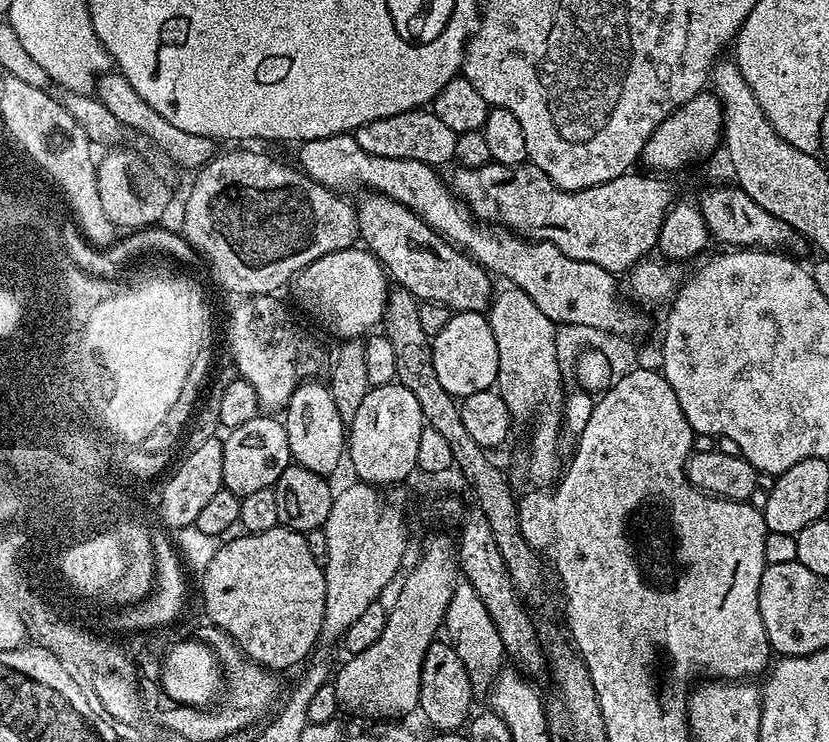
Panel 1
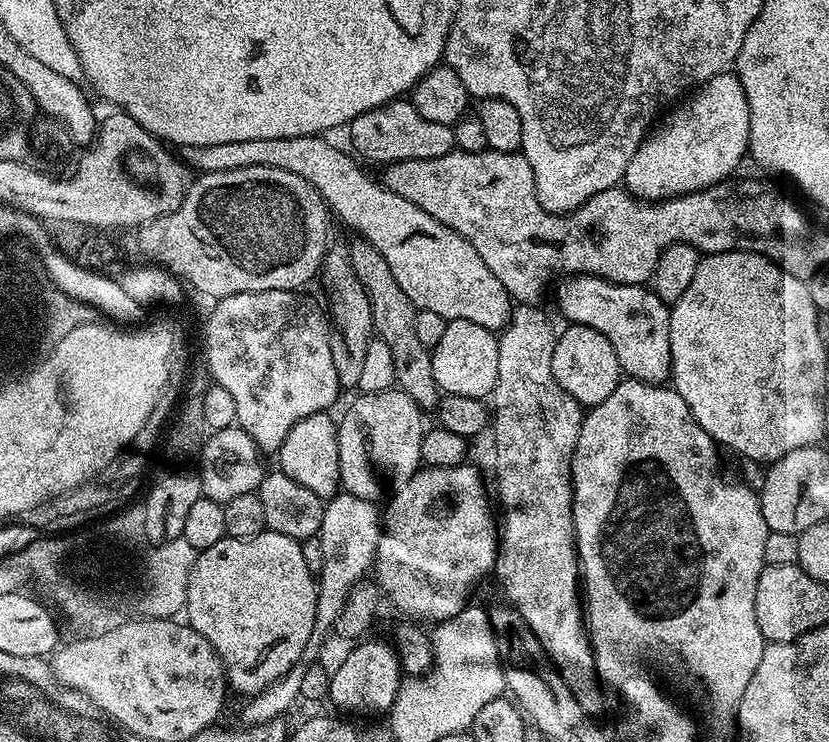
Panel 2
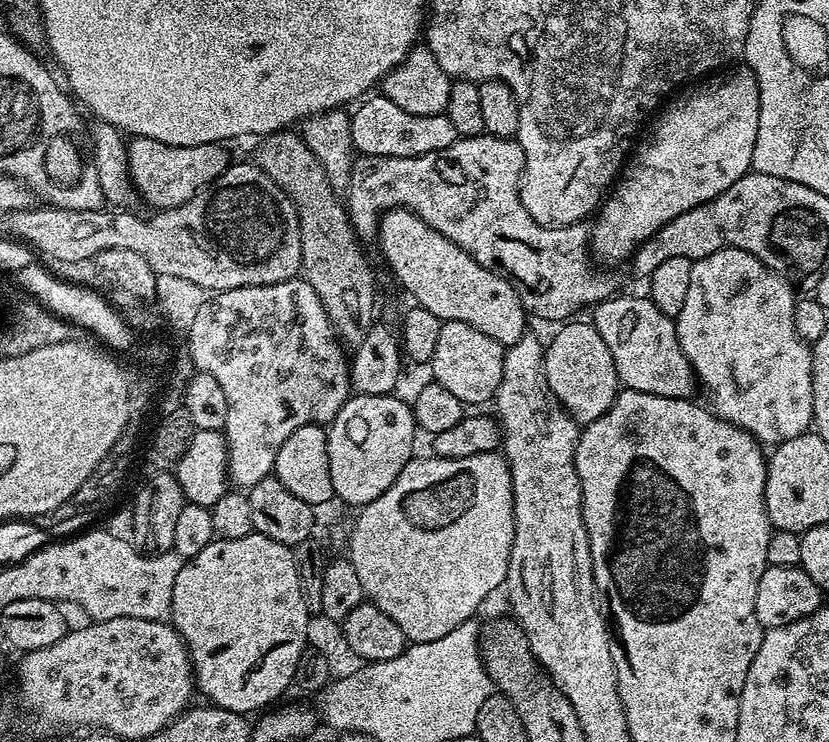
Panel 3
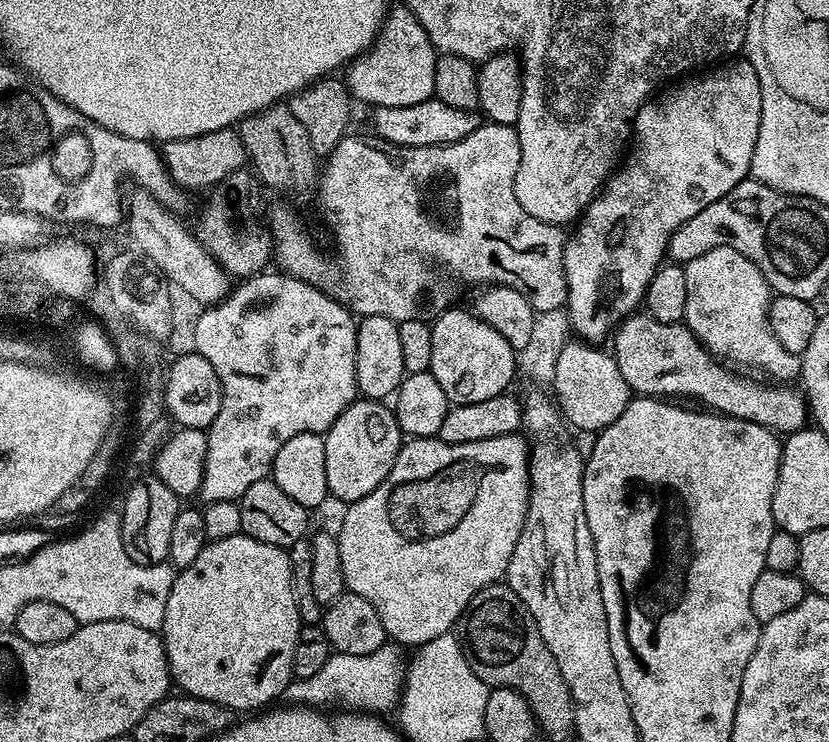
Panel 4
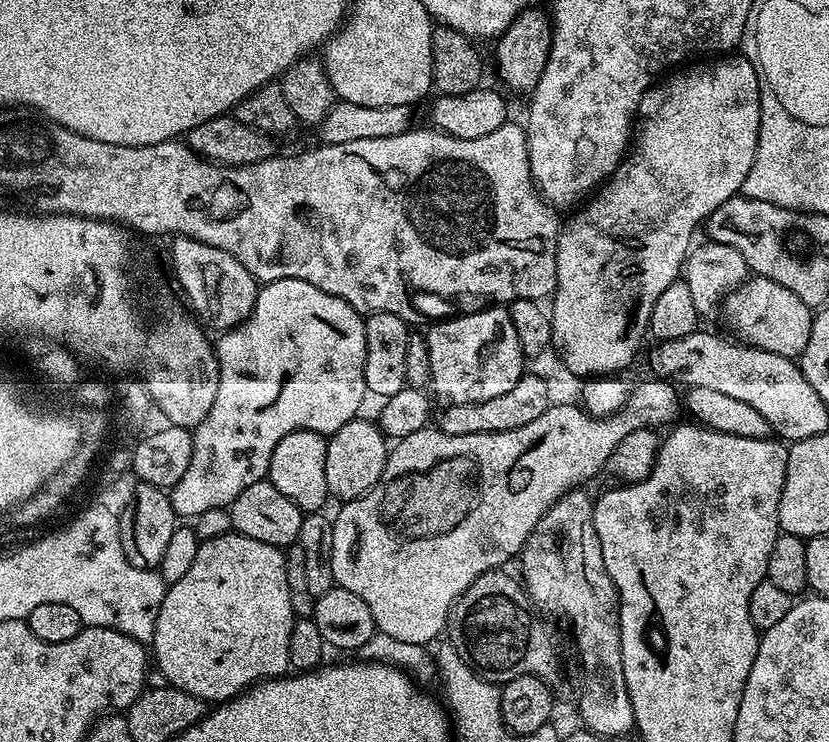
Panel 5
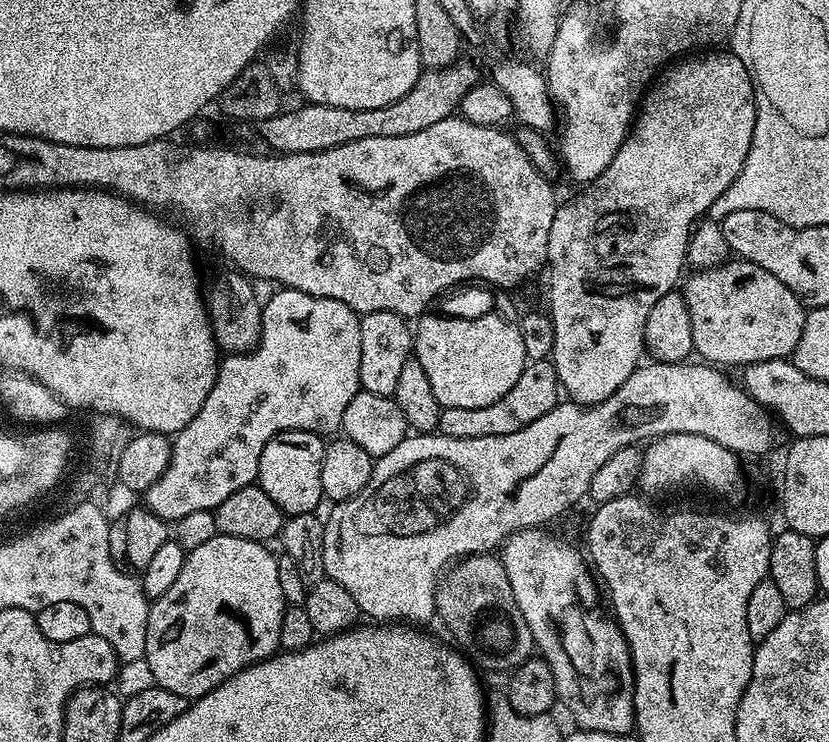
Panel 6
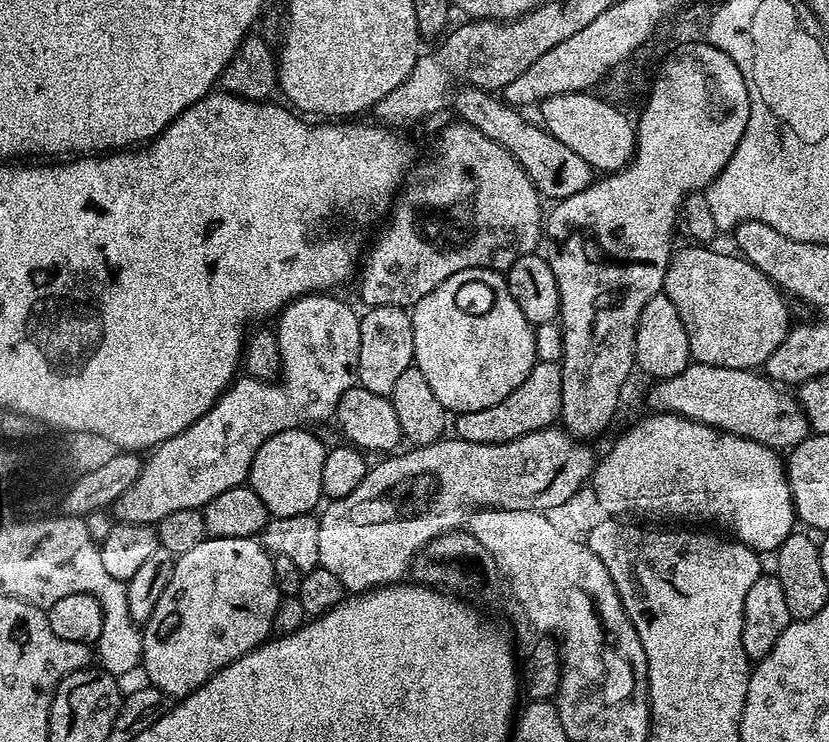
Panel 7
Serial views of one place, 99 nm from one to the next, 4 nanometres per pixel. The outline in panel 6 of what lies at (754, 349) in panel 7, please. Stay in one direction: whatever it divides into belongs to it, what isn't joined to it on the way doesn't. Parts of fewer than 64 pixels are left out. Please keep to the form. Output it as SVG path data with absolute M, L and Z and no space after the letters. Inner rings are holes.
M739 258L729 259L716 268L701 268L683 281L682 291L686 310L690 310L691 334L694 337L693 351L705 363L722 368L743 368L760 361L787 359L797 348L805 328L804 303L792 293L770 270L754 266L754 262Z

